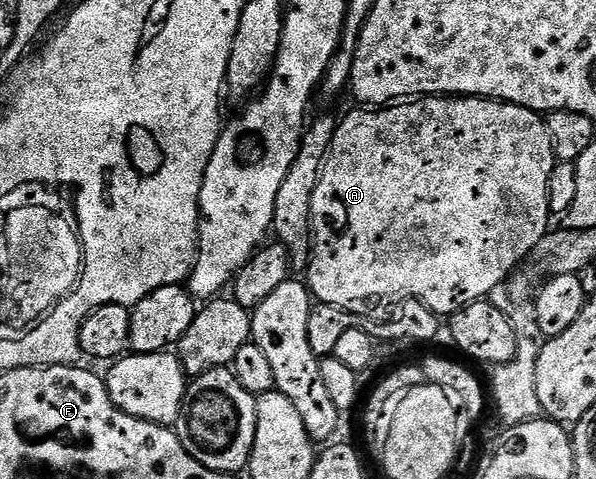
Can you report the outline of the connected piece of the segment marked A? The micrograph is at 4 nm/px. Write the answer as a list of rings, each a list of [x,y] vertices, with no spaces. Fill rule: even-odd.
[[[426,95],[421,99],[410,99],[405,103],[395,103],[389,107],[379,108],[377,111],[358,111],[362,113],[350,113],[345,118],[339,120],[338,130],[334,133],[334,138],[330,144],[330,155],[326,159],[326,166],[322,168],[322,177],[318,180],[316,191],[312,195],[312,203],[310,204],[310,232],[312,234],[312,270],[314,274],[308,277],[308,288],[315,302],[323,305],[335,305],[349,313],[355,313],[361,317],[367,317],[373,321],[385,321],[391,316],[390,313],[397,305],[402,305],[405,301],[410,301],[415,297],[418,301],[430,305],[430,309],[434,313],[446,313],[445,315],[453,315],[459,313],[465,305],[470,305],[473,301],[481,301],[489,298],[490,293],[495,287],[505,283],[512,277],[514,268],[525,259],[526,256],[533,254],[537,245],[548,230],[551,228],[550,220],[552,214],[550,204],[548,203],[548,183],[550,176],[556,164],[556,158],[552,151],[552,139],[548,135],[548,127],[545,120],[533,109],[525,109],[519,105],[508,105],[504,101],[495,101],[485,97],[463,97],[461,95]]]

